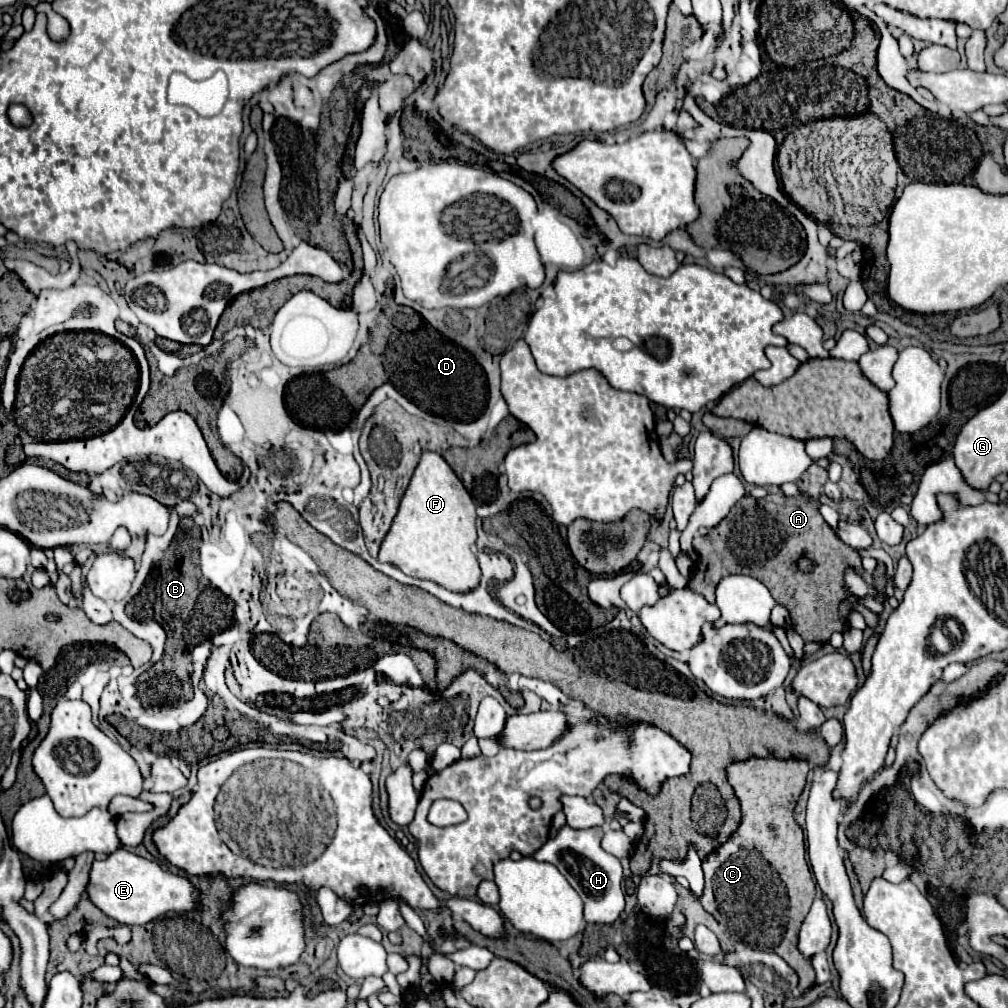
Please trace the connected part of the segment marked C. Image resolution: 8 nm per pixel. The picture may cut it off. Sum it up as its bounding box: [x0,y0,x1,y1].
[701,757,815,993]

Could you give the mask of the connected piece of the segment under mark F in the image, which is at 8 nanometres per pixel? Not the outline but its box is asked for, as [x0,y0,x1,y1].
[379,451,481,593]

